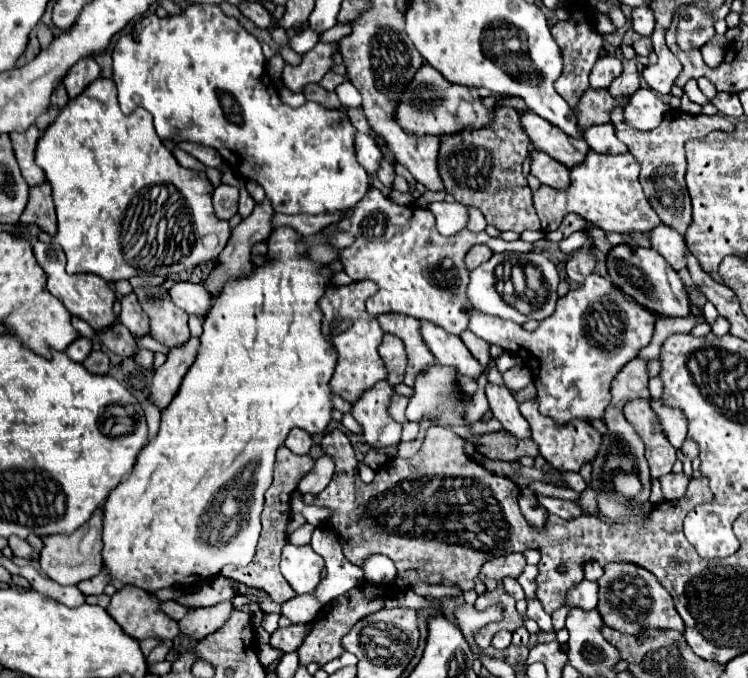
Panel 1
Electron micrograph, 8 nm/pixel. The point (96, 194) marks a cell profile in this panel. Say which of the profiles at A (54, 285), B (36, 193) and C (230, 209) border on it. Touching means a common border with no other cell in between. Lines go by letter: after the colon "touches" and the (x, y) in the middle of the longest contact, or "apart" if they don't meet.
A: touches (79, 272)
B: touches (54, 205)
C: touches (213, 208)

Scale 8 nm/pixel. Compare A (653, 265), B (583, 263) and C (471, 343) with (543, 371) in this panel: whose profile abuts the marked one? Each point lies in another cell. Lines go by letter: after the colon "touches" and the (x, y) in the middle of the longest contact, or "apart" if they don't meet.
A: touches (645, 308)
B: touches (585, 279)
C: touches (478, 336)

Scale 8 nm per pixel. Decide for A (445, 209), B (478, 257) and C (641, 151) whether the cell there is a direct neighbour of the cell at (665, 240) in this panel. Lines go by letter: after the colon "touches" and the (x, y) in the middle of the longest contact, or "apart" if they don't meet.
A: apart
B: apart
C: touches (673, 228)

